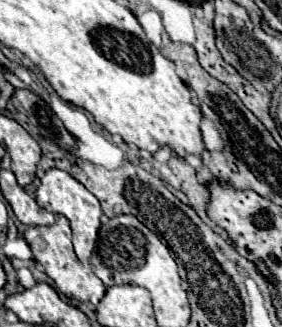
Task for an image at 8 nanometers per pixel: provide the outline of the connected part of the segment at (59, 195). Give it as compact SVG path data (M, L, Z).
M51 168L45 172L45 176L41 178L41 184L35 192L35 200L41 208L45 208L47 212L53 212L53 214L63 214L69 222L71 222L71 230L73 230L73 248L75 248L75 254L77 258L87 264L89 258L91 258L91 252L95 248L95 242L97 242L97 232L99 232L99 218L101 218L101 206L99 206L99 200L81 184L77 182L73 176L69 176L67 172L63 170L57 170L57 168Z

